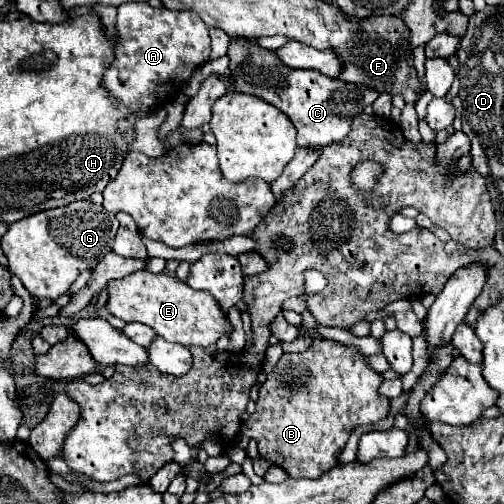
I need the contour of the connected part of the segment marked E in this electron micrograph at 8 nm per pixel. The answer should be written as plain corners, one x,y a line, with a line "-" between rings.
140,270
126,278
112,280
108,284
106,308
112,316
124,322
146,324
164,340
178,342
182,346
208,348
210,344
216,344
222,334
228,334
232,330
228,318
222,314
216,300
208,296
208,292
192,290
186,282
174,276
152,274
148,270

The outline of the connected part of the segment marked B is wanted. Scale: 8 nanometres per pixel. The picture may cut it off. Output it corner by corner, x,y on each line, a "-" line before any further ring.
312,338
312,344
308,346
308,350
300,352
300,354
284,354
276,366
276,370
272,374
268,374
266,382
262,384
260,392
258,392
258,400
256,400
256,412
250,416
250,420
246,420
246,424
242,426
242,434
256,440
258,444
258,452
270,462
270,464
276,464
280,468
284,468
290,478
318,478
320,474
324,474
326,470
330,470
334,466
334,462
338,460
338,454
342,452
350,432
356,428
356,426
362,426
362,424
374,424
382,418
388,416
390,412
390,400
386,400
380,392
378,392
378,386
382,384
382,374
378,374
376,370
372,370
366,362
366,356
356,348
356,346
348,346
348,344
340,344
340,342
334,342
334,340
322,340
322,338

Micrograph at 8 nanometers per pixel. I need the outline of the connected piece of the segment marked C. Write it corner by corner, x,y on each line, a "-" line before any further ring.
230,38
226,56
230,58
228,68
234,90
262,98
282,110
298,130
300,148
320,150
332,142
344,140
350,132
352,118
364,110
364,102
368,104
368,96
372,96
362,84
328,78
318,70
286,68
286,64
278,60
276,50
262,48
248,38

